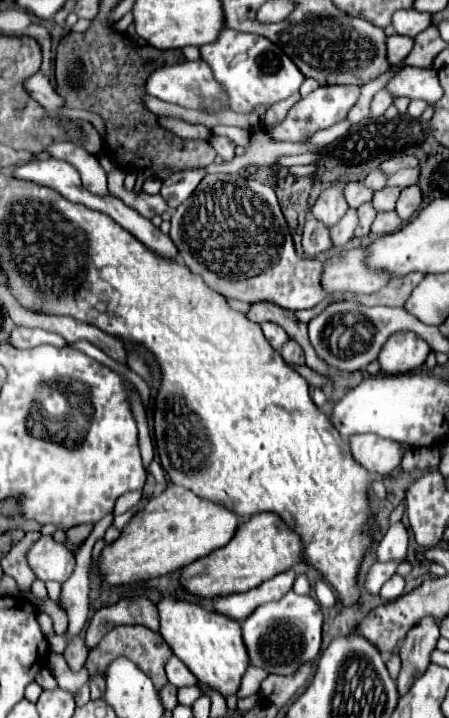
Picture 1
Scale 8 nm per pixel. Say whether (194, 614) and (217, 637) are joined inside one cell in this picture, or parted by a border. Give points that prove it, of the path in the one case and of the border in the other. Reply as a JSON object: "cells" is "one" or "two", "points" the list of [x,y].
{"cells":"one","points":[[202,626]]}

